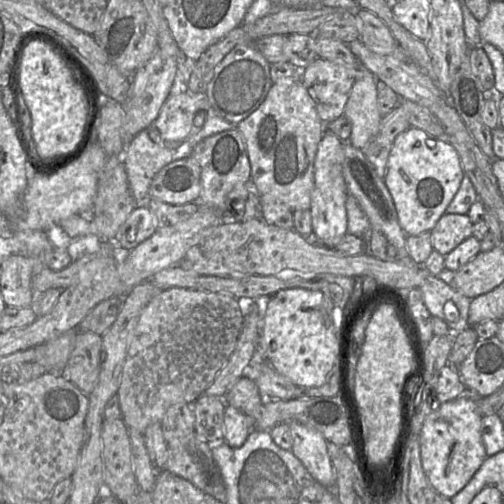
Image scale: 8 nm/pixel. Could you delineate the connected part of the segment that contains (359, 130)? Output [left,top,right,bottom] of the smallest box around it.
[343,68,382,149]

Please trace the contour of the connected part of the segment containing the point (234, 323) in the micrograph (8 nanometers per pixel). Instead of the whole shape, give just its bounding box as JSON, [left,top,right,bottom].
[117,287,255,434]

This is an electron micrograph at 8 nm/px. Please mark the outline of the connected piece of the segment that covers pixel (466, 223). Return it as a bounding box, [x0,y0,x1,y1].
[430,213,472,255]

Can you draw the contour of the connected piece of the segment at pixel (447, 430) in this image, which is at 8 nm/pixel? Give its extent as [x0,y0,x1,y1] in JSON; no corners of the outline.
[420,395,487,498]

